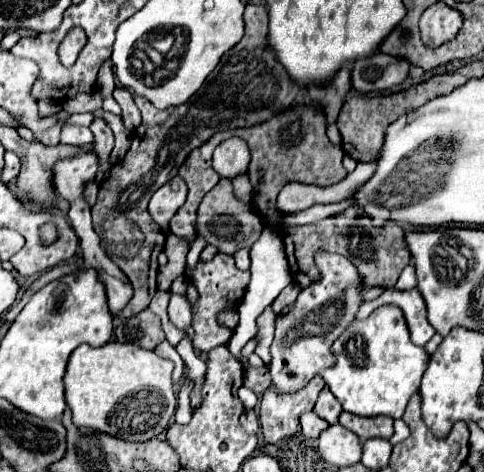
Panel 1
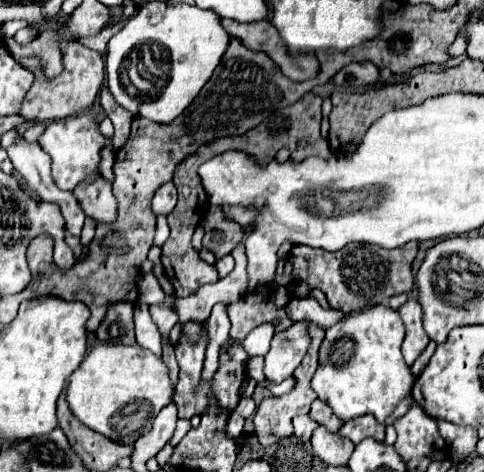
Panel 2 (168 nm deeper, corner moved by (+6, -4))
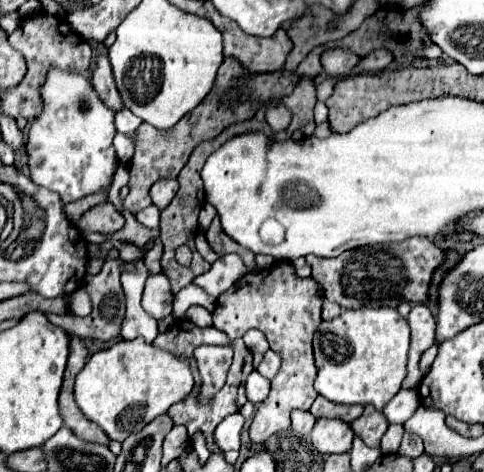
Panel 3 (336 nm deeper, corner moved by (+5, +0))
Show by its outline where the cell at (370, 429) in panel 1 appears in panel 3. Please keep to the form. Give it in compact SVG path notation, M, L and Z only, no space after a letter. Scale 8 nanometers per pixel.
M365 405L365 413L353 421L353 431L357 437L361 437L369 447L379 447L381 437L385 435L389 421L381 411L377 411L373 405Z

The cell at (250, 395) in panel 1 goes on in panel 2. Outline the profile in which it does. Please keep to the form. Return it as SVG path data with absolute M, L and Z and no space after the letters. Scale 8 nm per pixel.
M242 397L234 411L246 419L256 411L256 408L257 406L252 398Z

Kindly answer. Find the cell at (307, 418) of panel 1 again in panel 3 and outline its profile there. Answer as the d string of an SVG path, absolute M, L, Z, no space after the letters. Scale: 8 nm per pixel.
M293 411L291 413L291 427L297 431L297 433L311 433L315 425L315 417L309 413L309 411Z

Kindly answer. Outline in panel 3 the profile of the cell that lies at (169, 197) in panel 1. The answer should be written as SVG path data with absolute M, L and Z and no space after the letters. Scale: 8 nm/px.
M159 179L159 181L153 183L153 187L151 187L153 205L157 205L159 209L165 209L165 205L169 205L171 199L175 197L177 189L179 189L177 179Z

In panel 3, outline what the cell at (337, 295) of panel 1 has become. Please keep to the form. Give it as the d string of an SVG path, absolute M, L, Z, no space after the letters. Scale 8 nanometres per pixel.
M267 351L265 357L263 357L263 361L259 363L257 371L259 371L265 379L273 379L273 377L277 375L279 367L281 367L281 357L277 357L277 353L273 353L273 351Z

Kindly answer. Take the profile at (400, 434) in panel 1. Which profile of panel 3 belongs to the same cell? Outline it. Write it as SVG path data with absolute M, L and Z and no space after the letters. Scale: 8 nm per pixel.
M389 425L387 433L383 435L383 441L381 441L381 451L397 453L399 445L401 445L401 437L403 437L403 425Z

